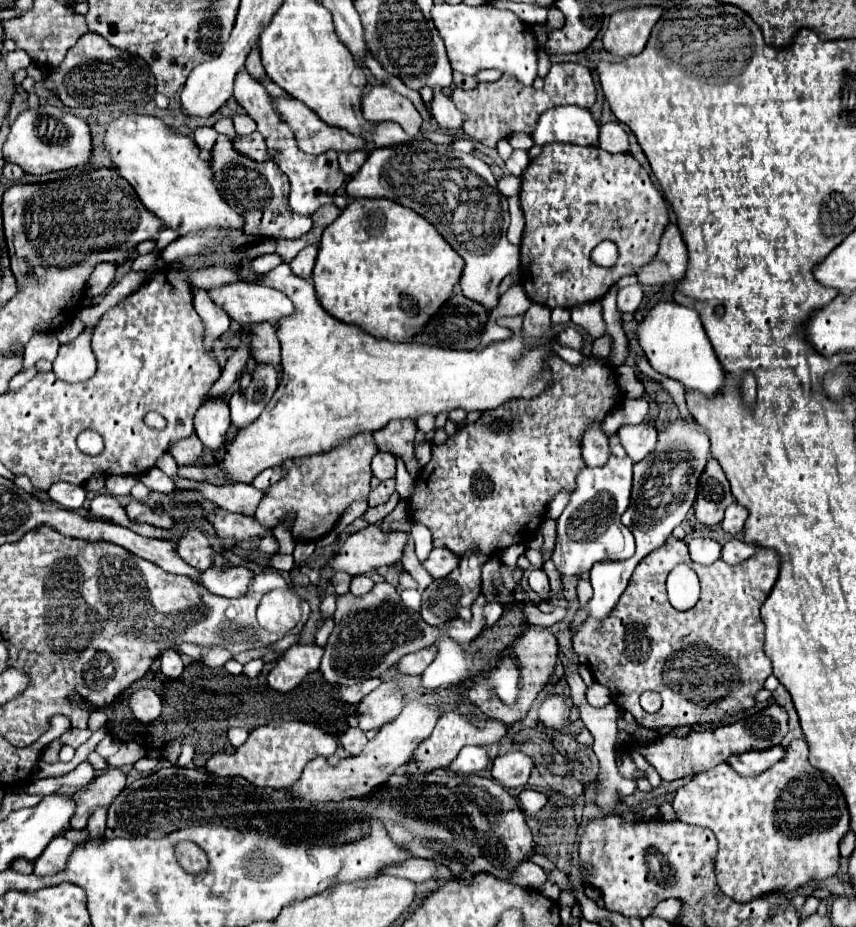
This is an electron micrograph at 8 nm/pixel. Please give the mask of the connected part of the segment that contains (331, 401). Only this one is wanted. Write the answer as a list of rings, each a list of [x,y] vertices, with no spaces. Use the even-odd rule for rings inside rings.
[[[285,263],[271,269],[271,273],[257,275],[257,283],[285,293],[293,301],[295,311],[293,315],[277,321],[277,337],[281,341],[281,369],[283,369],[281,397],[271,407],[271,411],[267,405],[267,409],[253,423],[241,429],[235,441],[223,453],[223,457],[215,461],[215,465],[225,473],[229,483],[251,485],[253,479],[267,467],[281,465],[283,461],[295,457],[325,453],[361,431],[373,433],[385,427],[391,419],[407,419],[407,417],[417,419],[425,413],[439,415],[439,413],[449,413],[453,409],[487,411],[503,405],[513,397],[525,397],[525,399],[537,397],[549,383],[549,369],[545,363],[547,363],[547,355],[551,355],[551,349],[549,345],[537,345],[525,351],[525,341],[520,336],[524,315],[497,319],[498,325],[512,330],[514,336],[511,339],[493,343],[479,353],[453,351],[425,343],[407,345],[407,343],[391,343],[391,341],[375,339],[373,335],[365,333],[361,327],[331,317],[323,307],[319,307],[313,285],[297,277]]]

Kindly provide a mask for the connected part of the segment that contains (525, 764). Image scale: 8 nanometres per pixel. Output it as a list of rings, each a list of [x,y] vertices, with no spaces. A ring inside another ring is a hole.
[[[521,751],[505,753],[493,759],[493,781],[501,783],[507,789],[525,787],[531,769],[533,769],[533,761],[529,755]]]

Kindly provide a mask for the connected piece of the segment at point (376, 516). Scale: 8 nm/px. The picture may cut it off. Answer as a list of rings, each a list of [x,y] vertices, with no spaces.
[[[397,493],[389,499],[389,503],[387,505],[379,505],[379,507],[375,507],[375,509],[367,509],[365,511],[365,515],[363,515],[363,519],[367,521],[367,523],[371,523],[371,525],[377,525],[377,523],[381,523],[393,509],[395,509],[395,505],[397,505],[397,501],[399,501],[399,497],[397,497]]]

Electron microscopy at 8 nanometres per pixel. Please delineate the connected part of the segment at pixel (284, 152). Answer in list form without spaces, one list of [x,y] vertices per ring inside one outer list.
[[[245,68],[236,76],[233,95],[235,101],[245,109],[245,113],[257,123],[257,131],[263,135],[267,143],[269,157],[287,175],[291,183],[291,195],[289,195],[291,209],[297,211],[299,215],[313,215],[319,207],[333,203],[337,189],[345,183],[345,173],[337,163],[337,153],[327,151],[325,155],[307,155],[301,149],[297,149],[297,143],[293,139],[293,133],[289,131],[289,125],[281,123],[281,117],[273,111],[273,99],[265,91],[265,87],[257,83]]]

